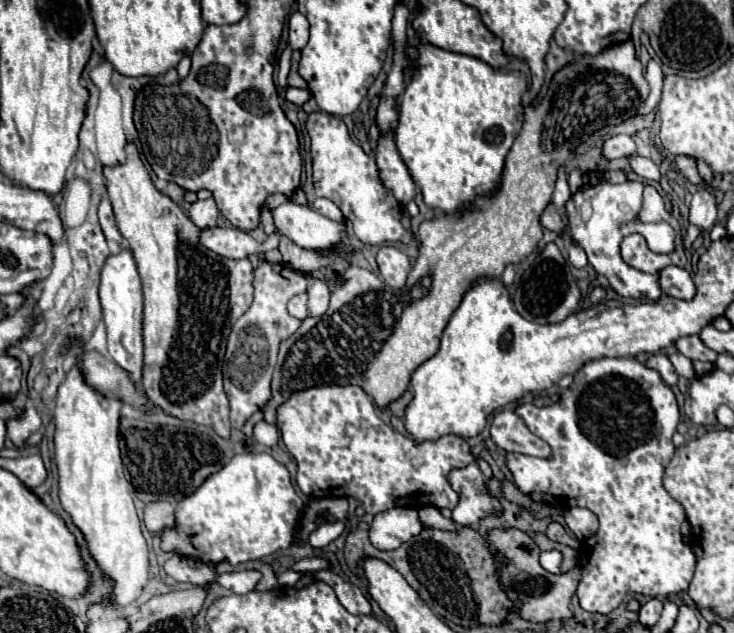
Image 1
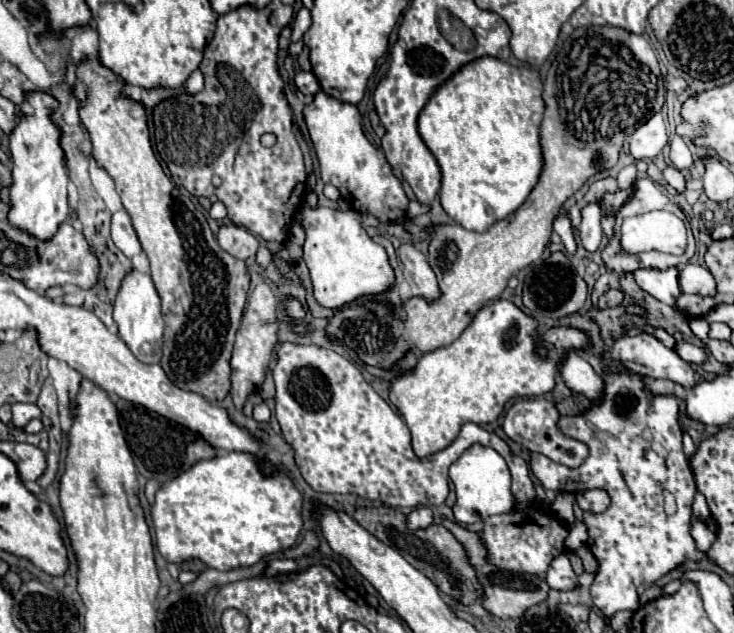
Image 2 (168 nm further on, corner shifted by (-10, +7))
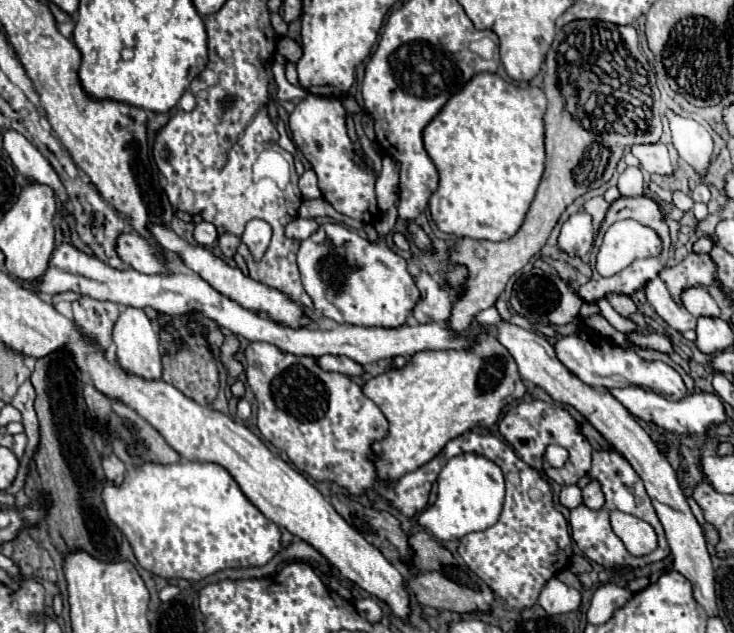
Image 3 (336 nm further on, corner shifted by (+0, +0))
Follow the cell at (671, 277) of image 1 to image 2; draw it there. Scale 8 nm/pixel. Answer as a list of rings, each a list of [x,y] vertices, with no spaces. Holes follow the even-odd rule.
[[[685,265],[679,271],[679,287],[683,293],[695,293],[695,295],[715,295],[715,279],[709,273],[709,269],[701,265]]]

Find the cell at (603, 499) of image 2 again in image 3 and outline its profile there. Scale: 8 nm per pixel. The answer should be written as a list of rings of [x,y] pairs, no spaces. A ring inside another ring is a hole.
[[[591,480],[585,488],[583,488],[583,504],[593,508],[593,510],[599,510],[603,506],[605,498],[603,498],[603,492],[601,492],[601,484],[597,484],[597,480]]]

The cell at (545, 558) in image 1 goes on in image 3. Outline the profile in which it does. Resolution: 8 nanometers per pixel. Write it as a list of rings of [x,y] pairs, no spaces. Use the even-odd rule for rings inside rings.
[[[551,578],[539,596],[539,606],[551,616],[575,612],[579,604],[581,604],[581,592],[571,586],[565,586],[557,578]]]

